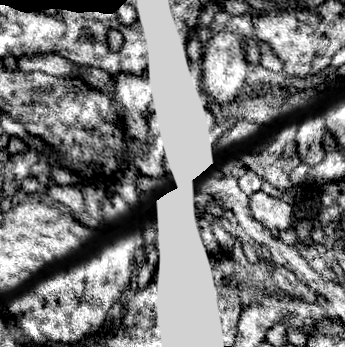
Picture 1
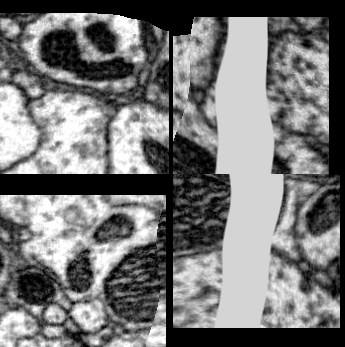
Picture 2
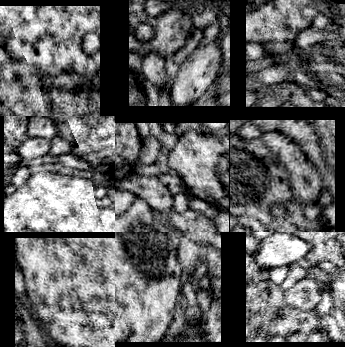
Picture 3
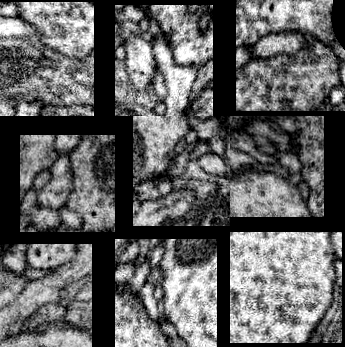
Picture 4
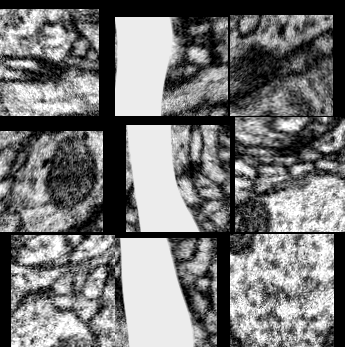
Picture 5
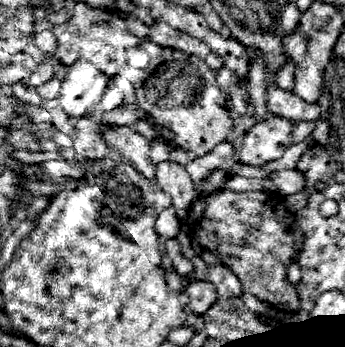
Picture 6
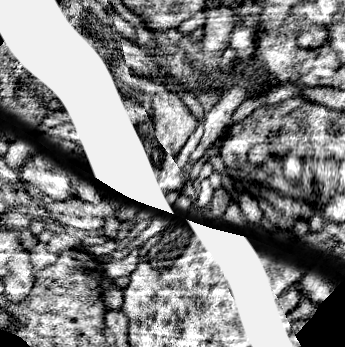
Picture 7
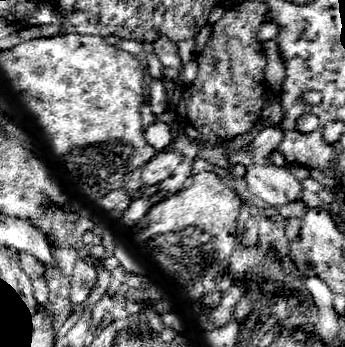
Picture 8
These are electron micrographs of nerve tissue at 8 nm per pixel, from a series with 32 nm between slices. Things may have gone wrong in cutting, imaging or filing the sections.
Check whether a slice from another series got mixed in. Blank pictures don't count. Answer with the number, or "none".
2

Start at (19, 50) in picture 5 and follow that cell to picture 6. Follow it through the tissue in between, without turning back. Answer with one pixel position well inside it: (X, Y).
(311, 45)

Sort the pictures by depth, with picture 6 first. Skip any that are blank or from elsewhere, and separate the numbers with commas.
6, 3, 8, 1, 4, 7, 5

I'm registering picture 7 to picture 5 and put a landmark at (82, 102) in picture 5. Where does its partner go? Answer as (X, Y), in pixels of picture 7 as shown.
(162, 73)

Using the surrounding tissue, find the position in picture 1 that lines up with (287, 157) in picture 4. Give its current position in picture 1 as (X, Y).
(16, 181)

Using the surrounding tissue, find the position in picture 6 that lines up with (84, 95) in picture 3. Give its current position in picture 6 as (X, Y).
(282, 224)

